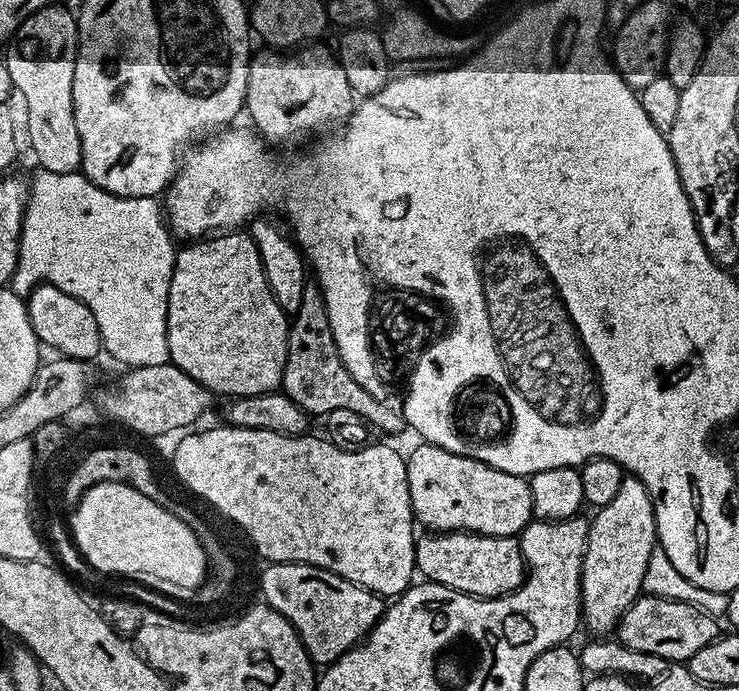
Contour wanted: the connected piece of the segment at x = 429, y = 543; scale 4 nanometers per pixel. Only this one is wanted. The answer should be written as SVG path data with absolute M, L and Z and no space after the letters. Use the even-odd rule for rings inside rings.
M425 531L416 542L416 572L425 581L441 584L471 596L509 596L524 584L526 565L515 536L477 532Z

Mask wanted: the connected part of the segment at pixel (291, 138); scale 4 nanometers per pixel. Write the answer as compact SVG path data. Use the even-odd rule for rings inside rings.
M304 46L283 54L264 50L261 56L260 53L253 55L248 64L244 99L246 116L252 119L251 127L269 145L311 141L315 132L339 125L352 113L354 93L350 82L346 82L346 70L342 70L339 59L333 53L331 56L316 47L320 46Z

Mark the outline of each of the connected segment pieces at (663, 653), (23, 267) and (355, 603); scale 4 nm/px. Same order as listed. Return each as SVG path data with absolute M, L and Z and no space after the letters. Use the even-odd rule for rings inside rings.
M642 594L622 614L618 625L618 639L630 650L654 654L667 660L687 662L691 656L698 654L698 650L720 639L720 623L717 617L706 614L693 604Z
M40 168L33 174L28 184L28 200L24 204L24 221L20 227L20 245L18 246L18 262L14 274L10 278L10 287L17 296L24 298L39 284L53 284L66 294L78 298L94 314L94 322L98 322L100 343L105 353L109 352L116 360L121 360L124 366L141 368L142 366L162 366L169 363L168 355L168 295L170 294L170 278L176 265L177 245L169 229L166 213L161 201L155 196L146 198L122 198L94 186L77 170L70 173L52 173Z
M273 564L260 576L263 603L282 614L294 626L308 657L317 666L327 666L346 654L380 621L386 604L374 592L309 564Z

